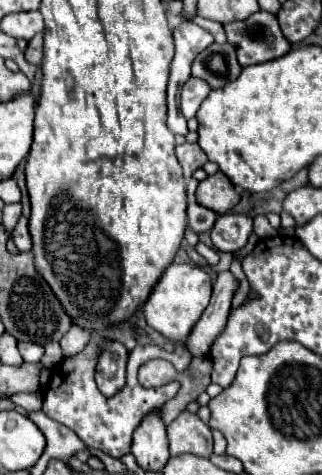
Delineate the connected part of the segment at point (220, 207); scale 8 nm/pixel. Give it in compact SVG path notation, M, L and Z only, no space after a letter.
M220 171L204 181L200 181L198 191L196 191L196 201L212 211L216 211L218 215L228 213L234 205L238 205L240 201L240 193L236 191L236 187L228 181L228 177L224 177Z

